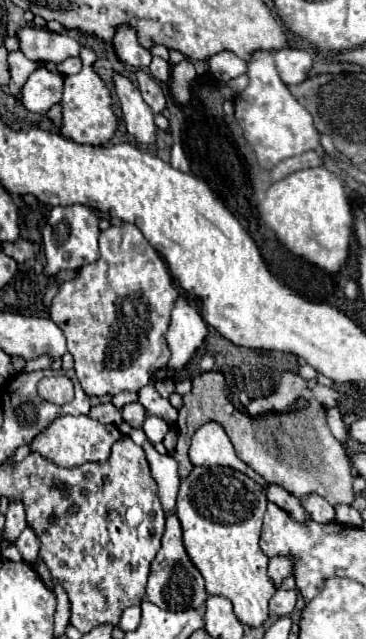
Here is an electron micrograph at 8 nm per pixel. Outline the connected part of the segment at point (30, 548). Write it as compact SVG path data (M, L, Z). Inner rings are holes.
M26 527L26 529L22 531L22 535L20 535L20 537L18 537L18 541L16 541L16 547L18 547L18 551L22 553L24 561L34 563L34 561L38 559L40 541L38 541L38 537L34 535L34 531L32 531L30 527Z

